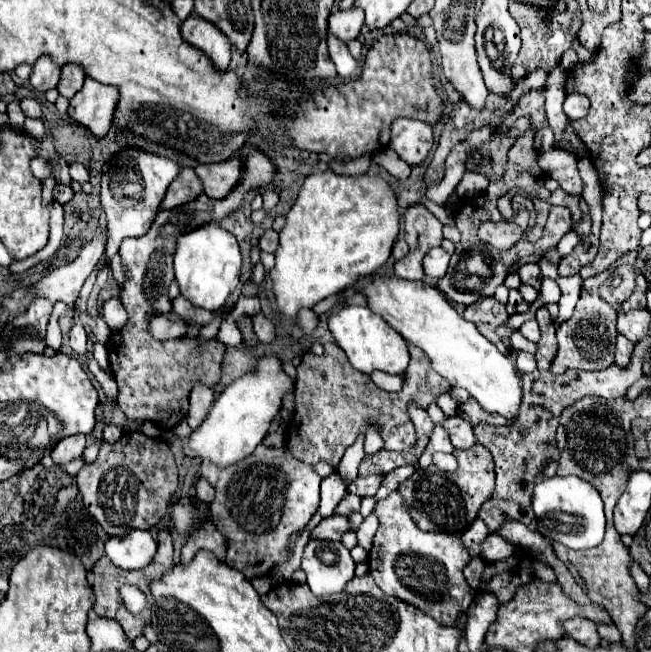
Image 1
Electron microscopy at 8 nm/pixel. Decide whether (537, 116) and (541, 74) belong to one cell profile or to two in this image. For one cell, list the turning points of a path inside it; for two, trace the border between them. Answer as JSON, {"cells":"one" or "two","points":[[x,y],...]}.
{"cells":"two","points":[[515,105],[519,102],[519,99],[521,98],[521,95],[524,92],[527,92],[532,88],[541,88],[545,86]]}

